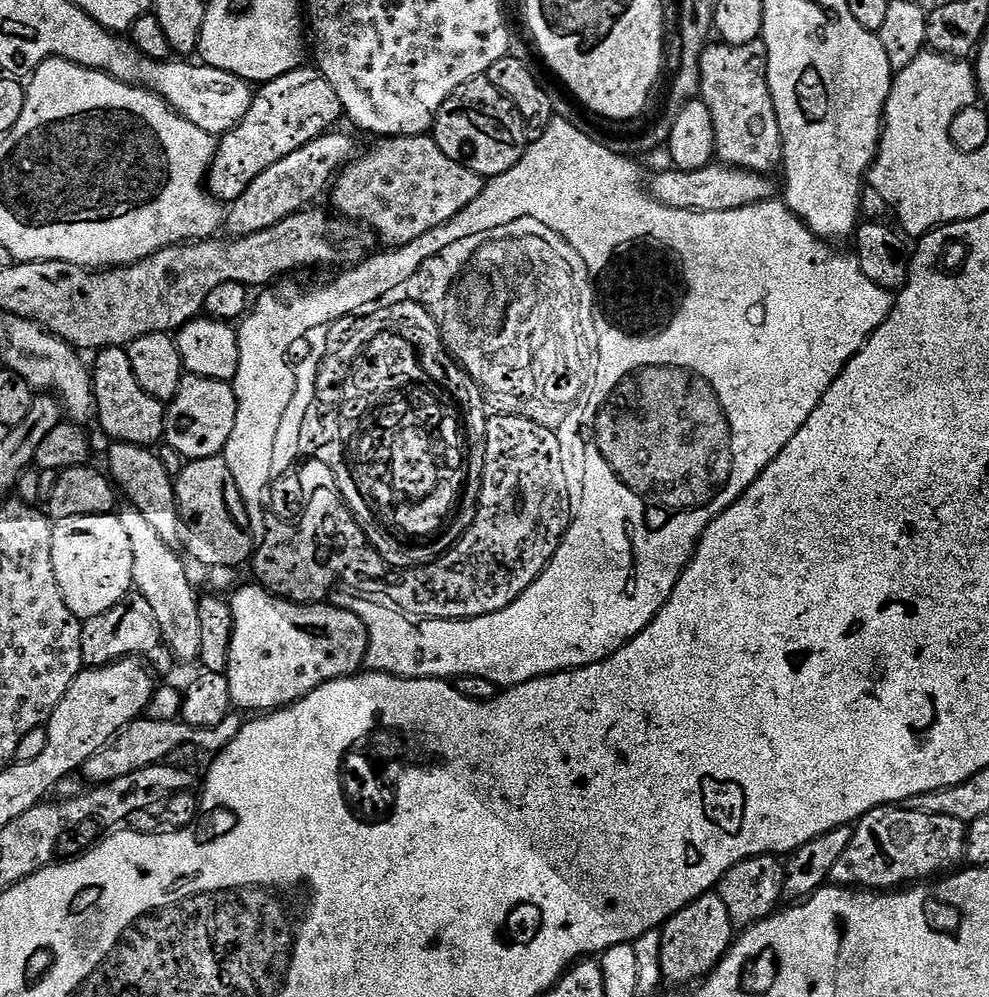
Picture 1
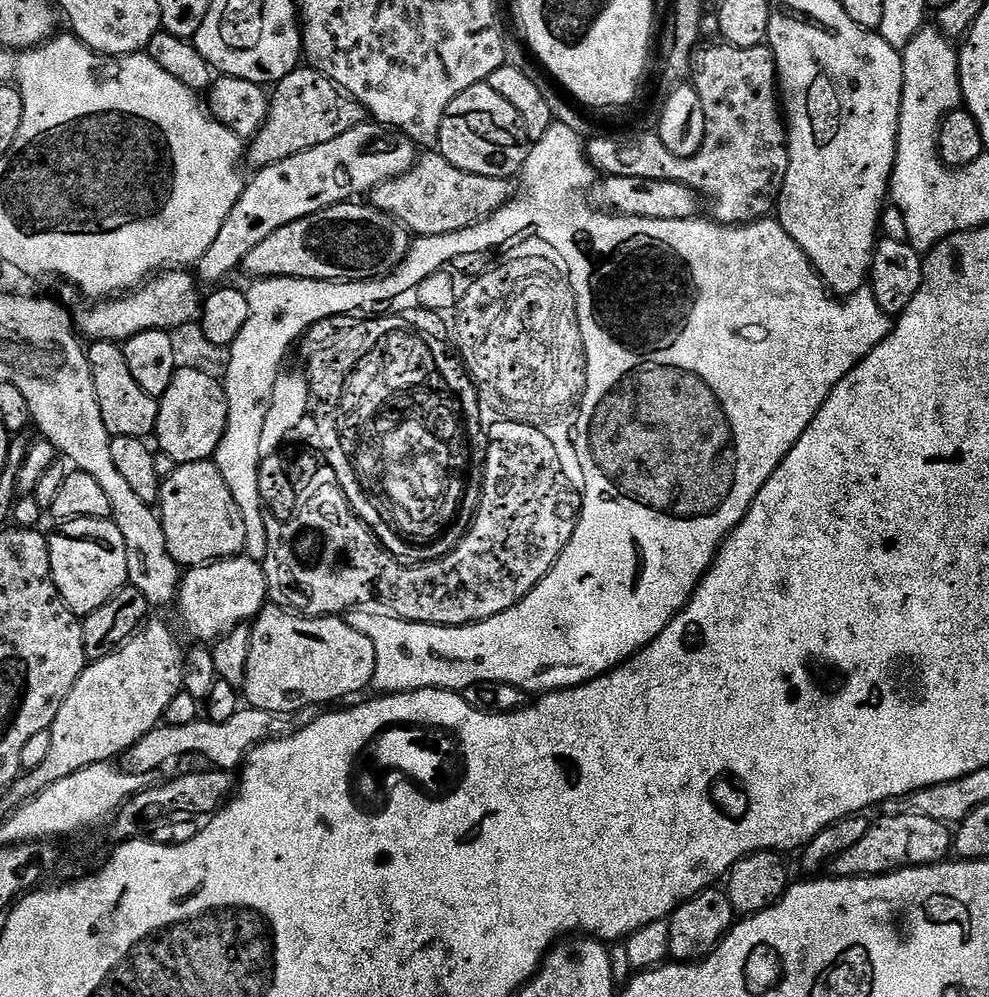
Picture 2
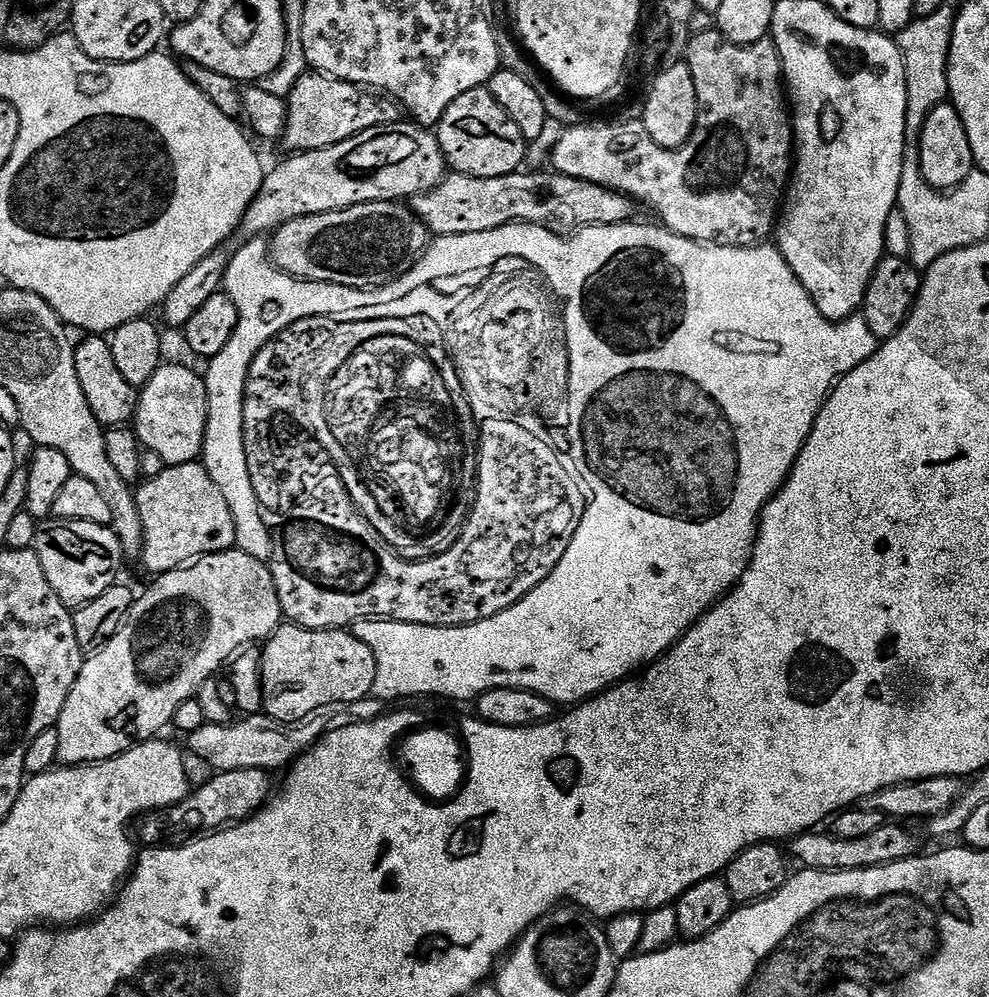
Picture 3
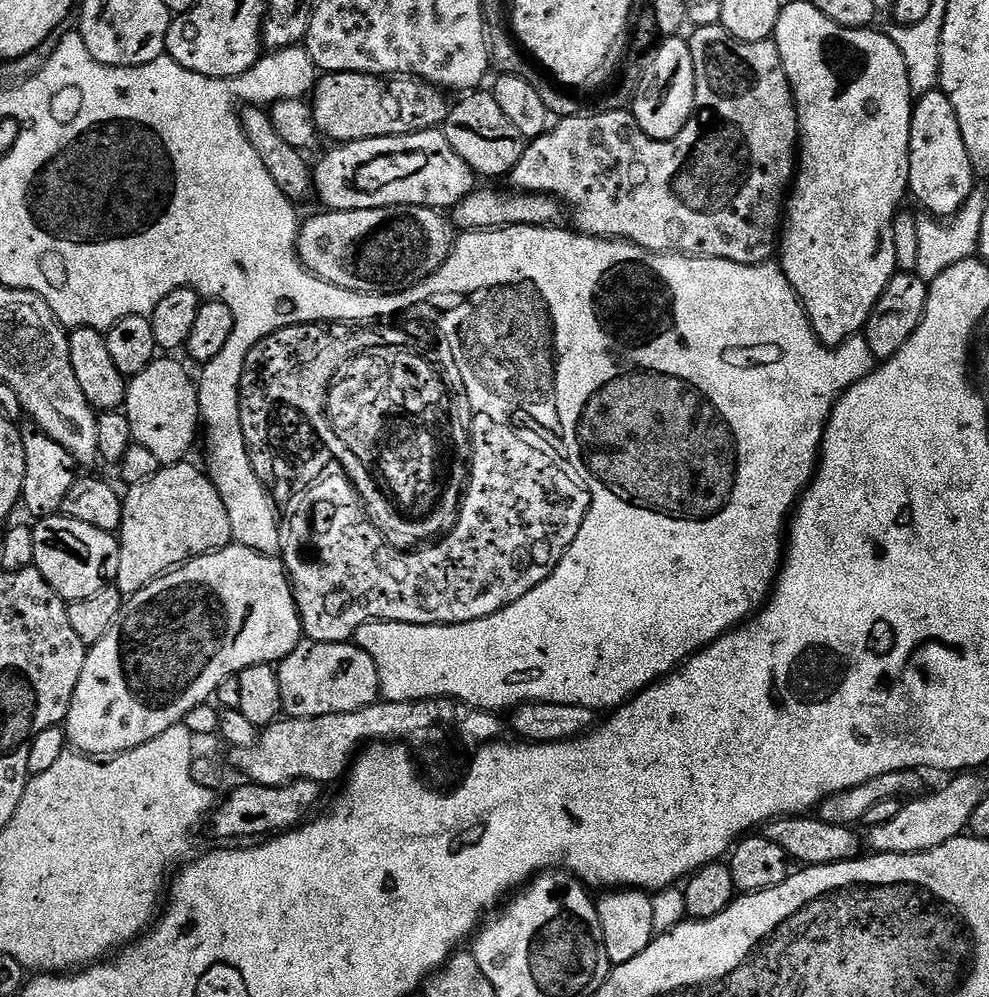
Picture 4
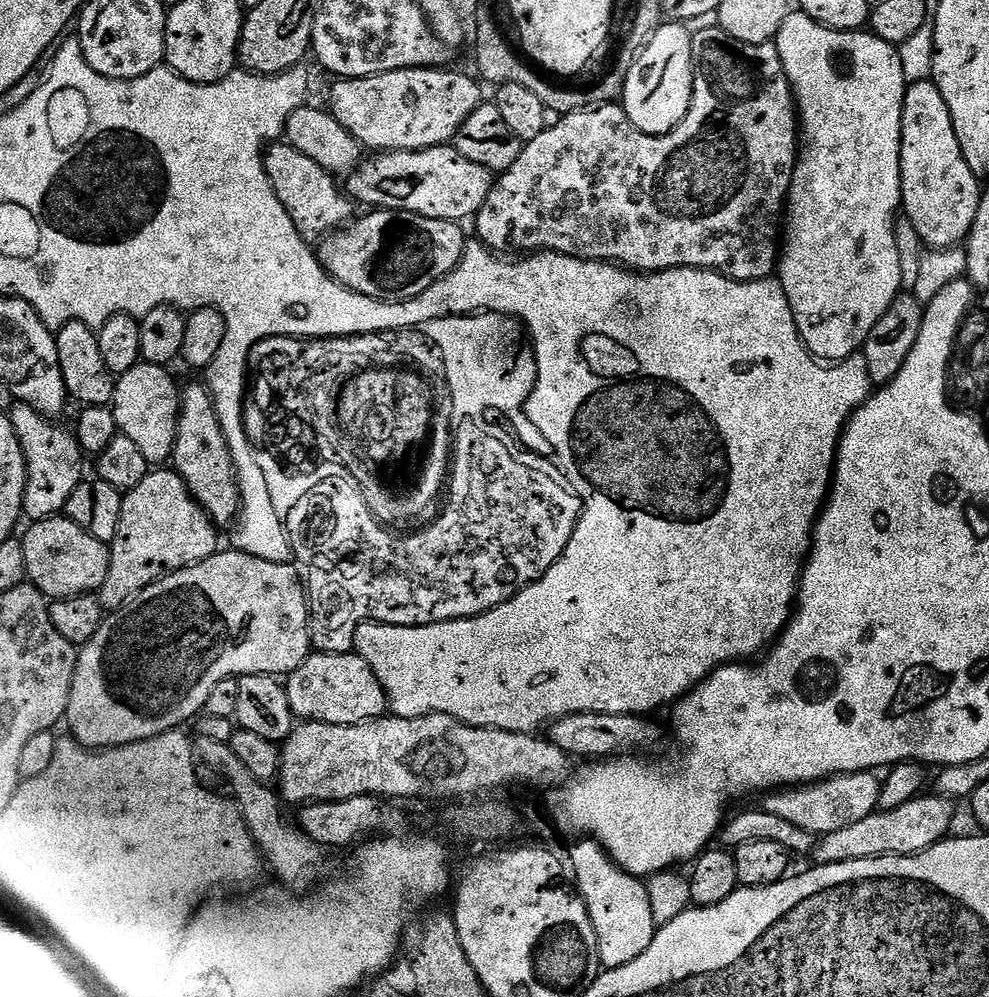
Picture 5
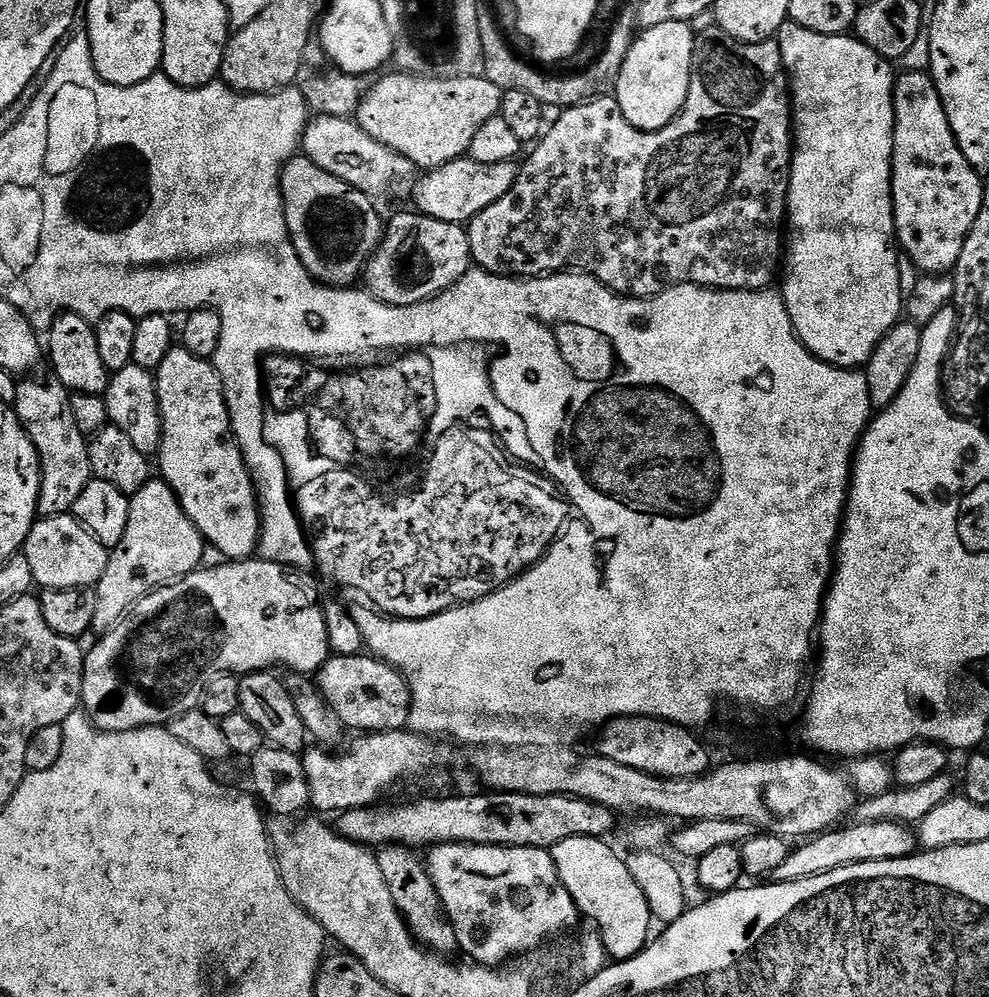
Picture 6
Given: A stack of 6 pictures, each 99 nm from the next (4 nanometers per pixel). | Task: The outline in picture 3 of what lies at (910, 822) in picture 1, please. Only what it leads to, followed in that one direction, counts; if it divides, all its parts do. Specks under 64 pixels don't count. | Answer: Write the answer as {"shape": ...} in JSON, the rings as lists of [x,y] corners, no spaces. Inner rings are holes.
{"shape":[[[885,822],[882,826],[878,826],[878,830],[866,834],[866,838],[850,838],[849,840],[837,840],[828,834],[823,836],[823,831],[820,830],[804,832],[791,841],[790,856],[795,863],[796,860],[800,863],[801,869],[813,872],[825,870],[845,872],[892,864],[895,860],[907,860],[908,857],[917,855],[916,840],[904,828],[907,827],[896,822]]]}

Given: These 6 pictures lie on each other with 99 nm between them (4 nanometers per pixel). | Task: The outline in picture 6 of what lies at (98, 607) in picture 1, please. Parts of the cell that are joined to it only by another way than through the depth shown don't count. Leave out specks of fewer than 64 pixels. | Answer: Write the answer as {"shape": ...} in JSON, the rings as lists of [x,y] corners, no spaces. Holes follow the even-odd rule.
{"shape":[[[71,514],[37,519],[36,525],[30,530],[22,549],[22,555],[29,560],[30,567],[34,569],[36,584],[44,590],[50,588],[91,589],[99,582],[106,570],[108,554],[109,549],[104,548],[102,542],[98,542],[98,538],[94,538],[94,534],[90,534],[90,530],[86,530],[86,526],[79,524],[75,516]]]}

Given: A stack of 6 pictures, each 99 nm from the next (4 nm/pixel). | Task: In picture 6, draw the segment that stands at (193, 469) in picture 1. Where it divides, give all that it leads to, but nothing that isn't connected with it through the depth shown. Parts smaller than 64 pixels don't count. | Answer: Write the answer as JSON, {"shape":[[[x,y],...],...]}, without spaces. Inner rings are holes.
{"shape":[[[162,478],[148,480],[138,494],[130,497],[126,534],[122,534],[122,542],[109,551],[106,570],[94,585],[96,613],[93,629],[100,634],[109,632],[139,600],[157,588],[164,588],[197,571],[205,563],[204,548],[203,534],[196,529],[194,522],[190,522],[186,510],[182,510],[174,490]]]}

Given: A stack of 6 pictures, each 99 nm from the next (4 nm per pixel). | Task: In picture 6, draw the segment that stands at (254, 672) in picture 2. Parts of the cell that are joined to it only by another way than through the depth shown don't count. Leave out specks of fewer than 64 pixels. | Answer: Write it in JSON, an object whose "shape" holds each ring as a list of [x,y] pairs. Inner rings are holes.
{"shape":[[[329,655],[314,679],[326,702],[330,702],[334,714],[342,718],[345,729],[357,728],[360,734],[402,732],[407,729],[412,709],[410,686],[397,668],[391,668],[375,656]]]}

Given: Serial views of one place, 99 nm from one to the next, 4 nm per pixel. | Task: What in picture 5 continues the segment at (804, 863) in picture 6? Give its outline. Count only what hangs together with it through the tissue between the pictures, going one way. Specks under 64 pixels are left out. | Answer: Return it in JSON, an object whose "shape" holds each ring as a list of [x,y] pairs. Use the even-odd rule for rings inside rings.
{"shape":[[[921,794],[916,799],[906,802],[906,806],[898,806],[898,810],[881,812],[879,810],[870,813],[862,822],[857,822],[855,826],[845,826],[843,830],[834,830],[834,834],[826,834],[815,841],[810,853],[811,859],[816,860],[817,865],[821,864],[841,864],[851,860],[869,860],[879,856],[916,856],[919,852],[924,852],[927,848],[934,847],[941,840],[949,835],[948,827],[952,824],[953,801],[946,799],[939,794]]]}

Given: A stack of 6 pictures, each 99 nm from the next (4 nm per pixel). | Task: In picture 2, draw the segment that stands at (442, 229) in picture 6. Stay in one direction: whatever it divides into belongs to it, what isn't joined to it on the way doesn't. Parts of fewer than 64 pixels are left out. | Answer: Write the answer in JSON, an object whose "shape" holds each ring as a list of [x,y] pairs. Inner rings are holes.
{"shape":[[[345,202],[274,230],[270,238],[262,238],[262,242],[246,254],[242,268],[252,278],[285,276],[299,280],[375,280],[396,268],[404,260],[409,247],[408,229],[390,214],[368,202]]]}

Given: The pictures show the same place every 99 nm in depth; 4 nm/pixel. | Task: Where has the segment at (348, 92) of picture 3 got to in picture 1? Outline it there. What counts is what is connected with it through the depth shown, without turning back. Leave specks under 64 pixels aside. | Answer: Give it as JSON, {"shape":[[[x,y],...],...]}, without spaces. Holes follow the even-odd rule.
{"shape":[[[301,66],[290,74],[282,74],[282,78],[259,85],[254,93],[253,104],[242,122],[232,132],[219,137],[206,177],[208,195],[228,206],[246,194],[246,186],[250,186],[258,174],[270,170],[274,162],[282,162],[286,154],[302,150],[302,146],[335,129],[344,116],[344,107],[338,102],[338,94],[334,94],[334,86],[312,66]]]}

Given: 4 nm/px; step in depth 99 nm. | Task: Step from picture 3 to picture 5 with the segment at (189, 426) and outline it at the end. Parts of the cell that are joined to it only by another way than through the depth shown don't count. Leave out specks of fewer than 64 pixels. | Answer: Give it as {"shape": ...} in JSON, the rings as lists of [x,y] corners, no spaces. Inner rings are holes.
{"shape":[[[135,364],[117,379],[110,405],[119,435],[132,439],[152,466],[167,465],[176,449],[182,388],[168,371],[162,364]]]}

